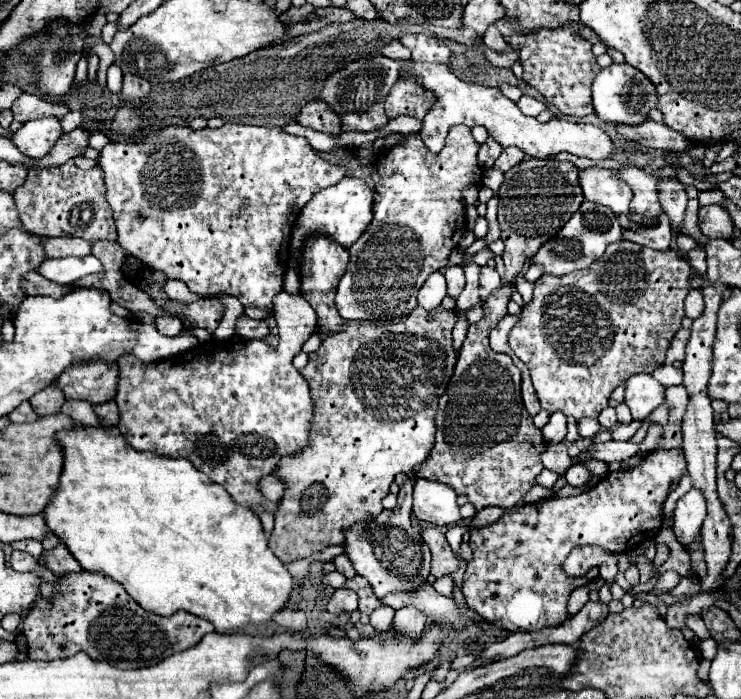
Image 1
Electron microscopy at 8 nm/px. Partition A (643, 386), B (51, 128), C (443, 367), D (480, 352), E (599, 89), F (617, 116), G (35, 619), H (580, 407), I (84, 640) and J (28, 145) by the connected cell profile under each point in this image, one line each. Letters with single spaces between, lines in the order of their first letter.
A
B J
C
D
E F
G I
H

